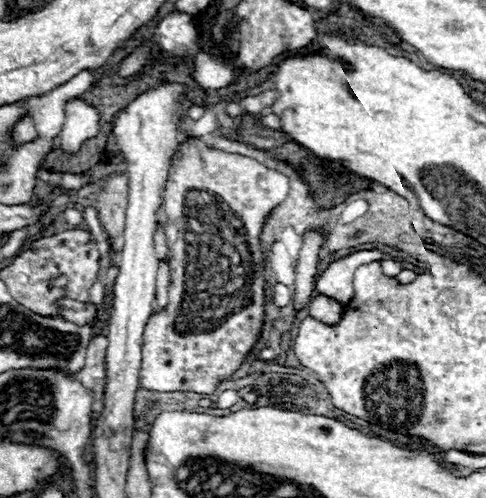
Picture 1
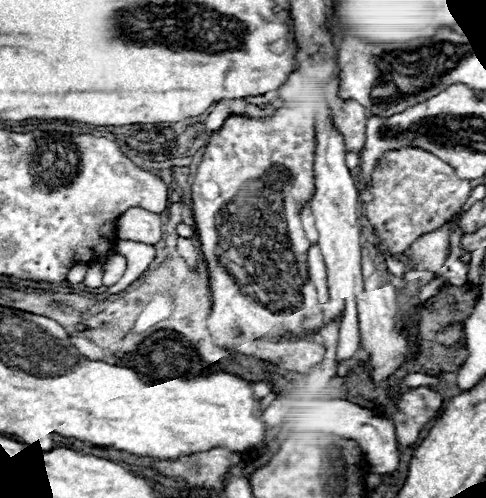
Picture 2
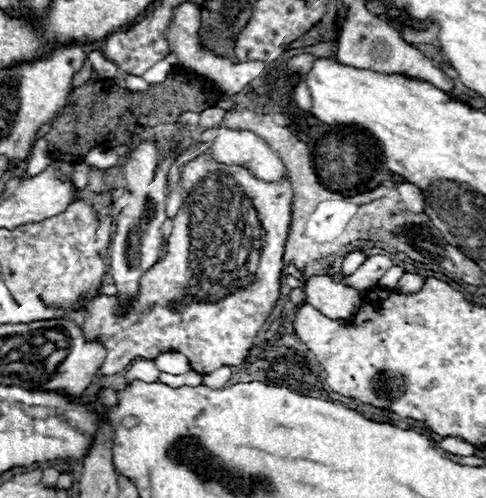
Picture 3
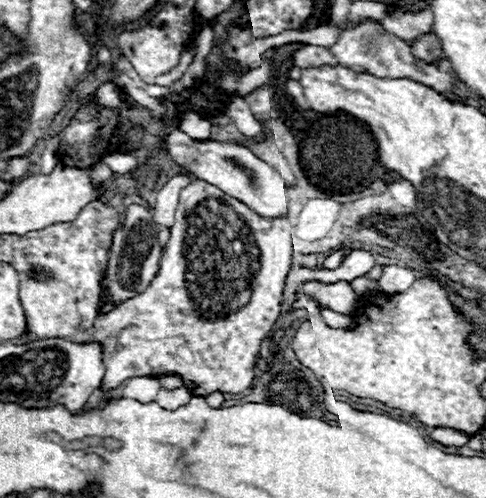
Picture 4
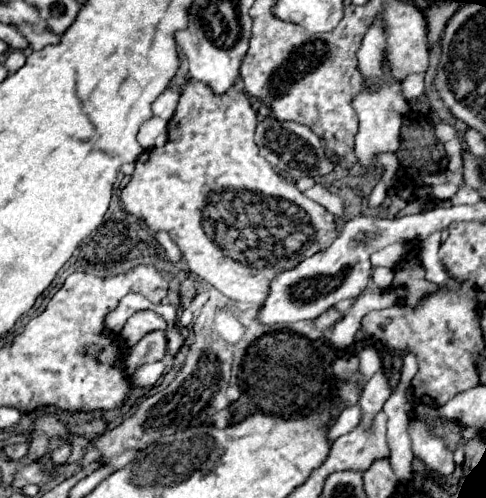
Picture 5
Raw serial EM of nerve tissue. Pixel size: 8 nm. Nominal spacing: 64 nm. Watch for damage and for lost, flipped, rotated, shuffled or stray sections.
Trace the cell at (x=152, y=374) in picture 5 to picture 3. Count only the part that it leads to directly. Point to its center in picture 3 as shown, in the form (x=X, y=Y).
(x=410, y=282)

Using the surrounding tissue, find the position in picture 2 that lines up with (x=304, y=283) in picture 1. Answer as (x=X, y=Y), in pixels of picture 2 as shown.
(x=170, y=248)

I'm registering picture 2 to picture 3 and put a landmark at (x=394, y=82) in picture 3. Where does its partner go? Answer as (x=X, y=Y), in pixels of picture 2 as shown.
(x=171, y=439)

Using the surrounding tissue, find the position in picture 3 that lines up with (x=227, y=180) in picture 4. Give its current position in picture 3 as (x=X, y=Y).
(x=232, y=159)

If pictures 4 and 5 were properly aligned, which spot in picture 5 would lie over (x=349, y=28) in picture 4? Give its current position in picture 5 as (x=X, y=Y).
(x=394, y=429)

